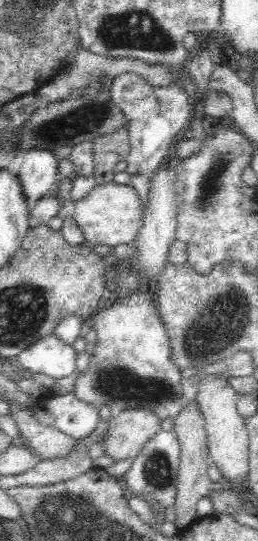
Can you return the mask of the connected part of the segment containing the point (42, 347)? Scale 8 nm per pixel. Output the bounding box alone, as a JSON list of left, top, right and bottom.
[18,335,76,379]

